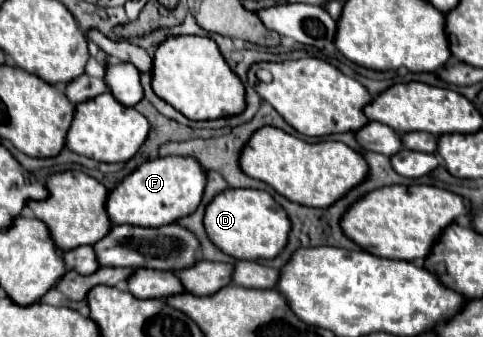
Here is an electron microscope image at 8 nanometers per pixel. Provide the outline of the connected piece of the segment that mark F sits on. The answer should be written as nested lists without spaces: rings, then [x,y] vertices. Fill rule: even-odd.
[[[157,157],[153,161],[141,163],[131,175],[127,175],[105,201],[105,211],[109,221],[143,225],[143,227],[159,227],[177,221],[193,213],[203,197],[205,189],[205,171],[191,157]]]

